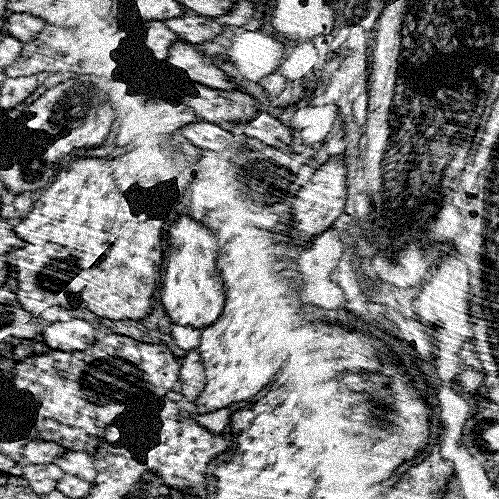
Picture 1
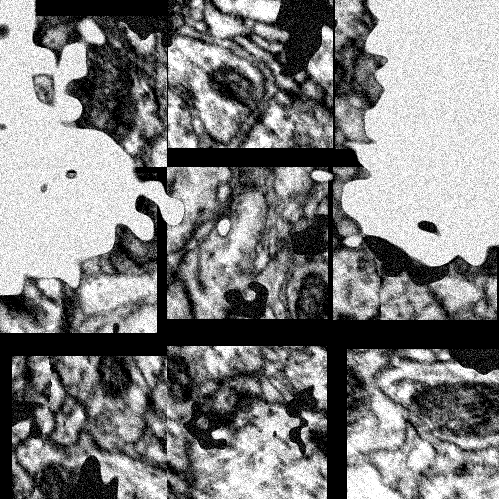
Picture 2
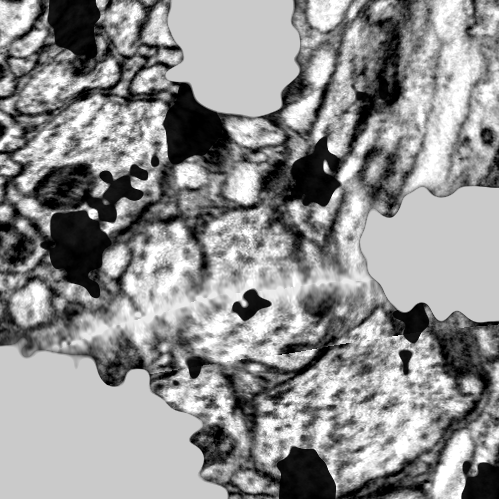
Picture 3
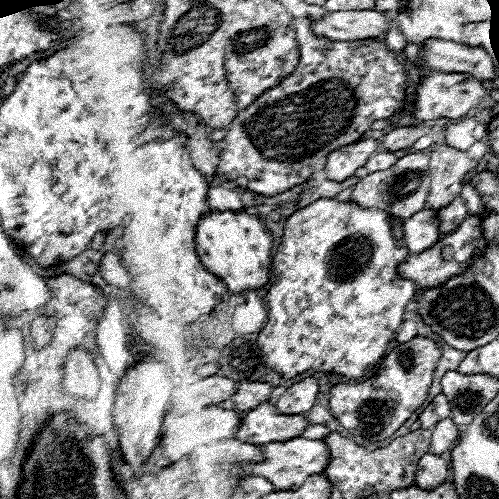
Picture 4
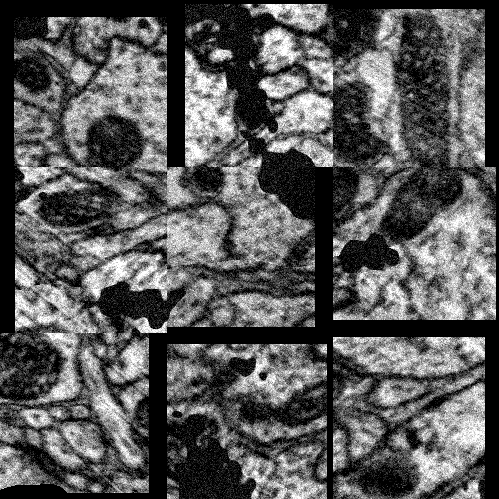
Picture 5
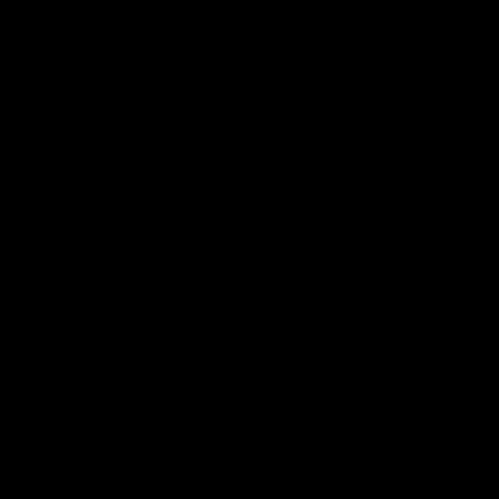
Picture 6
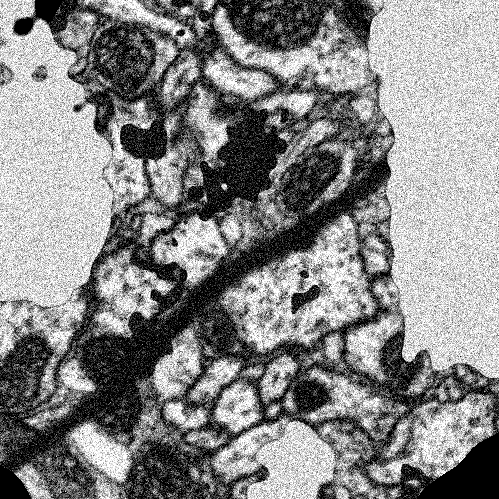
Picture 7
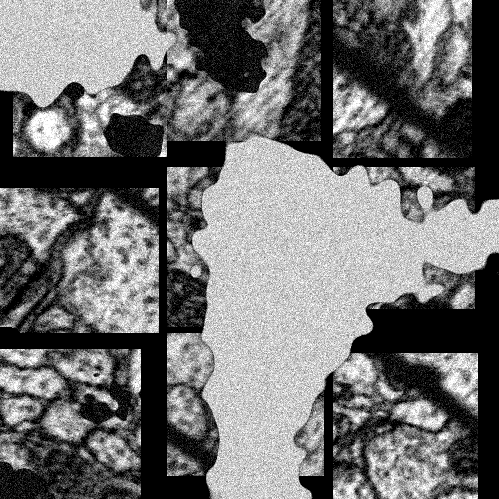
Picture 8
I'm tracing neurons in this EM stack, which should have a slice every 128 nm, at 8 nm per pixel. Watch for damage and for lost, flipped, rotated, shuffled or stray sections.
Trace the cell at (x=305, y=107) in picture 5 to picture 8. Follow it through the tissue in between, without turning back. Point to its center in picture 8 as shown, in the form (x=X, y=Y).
(x=108, y=448)

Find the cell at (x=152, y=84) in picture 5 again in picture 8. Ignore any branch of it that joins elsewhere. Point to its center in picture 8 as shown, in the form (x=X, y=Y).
(x=438, y=361)

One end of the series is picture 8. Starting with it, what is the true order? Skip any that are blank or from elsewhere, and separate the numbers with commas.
8, 1, 4, 3, 2, 7, 5

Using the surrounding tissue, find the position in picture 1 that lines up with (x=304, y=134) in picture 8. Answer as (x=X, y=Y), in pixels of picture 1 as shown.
(x=410, y=163)

